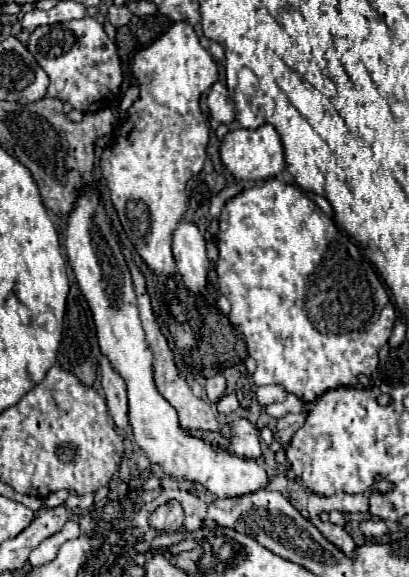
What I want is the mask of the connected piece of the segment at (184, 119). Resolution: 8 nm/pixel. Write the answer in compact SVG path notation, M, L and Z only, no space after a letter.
M174 23L160 39L154 43L139 48L131 60L131 72L140 83L140 95L126 111L126 119L114 131L114 143L108 145L100 155L100 169L106 185L110 189L112 205L118 211L122 227L128 239L134 243L140 257L148 263L148 267L168 277L168 289L172 297L170 311L178 321L186 319L186 307L180 305L174 297L174 259L170 251L172 231L180 223L186 211L186 181L192 179L202 171L206 159L206 145L208 145L208 127L206 119L200 111L200 95L208 91L218 81L217 63L206 53L200 45L194 29L188 23Z

